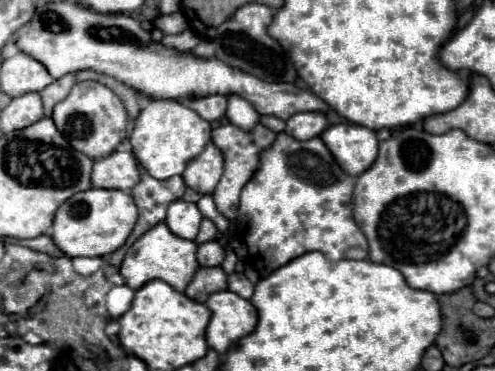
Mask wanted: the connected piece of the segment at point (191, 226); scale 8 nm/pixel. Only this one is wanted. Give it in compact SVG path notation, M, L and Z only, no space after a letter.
M186 201L170 203L166 225L174 235L182 239L196 239L200 221L202 221L202 213L198 211L196 203L186 203Z

